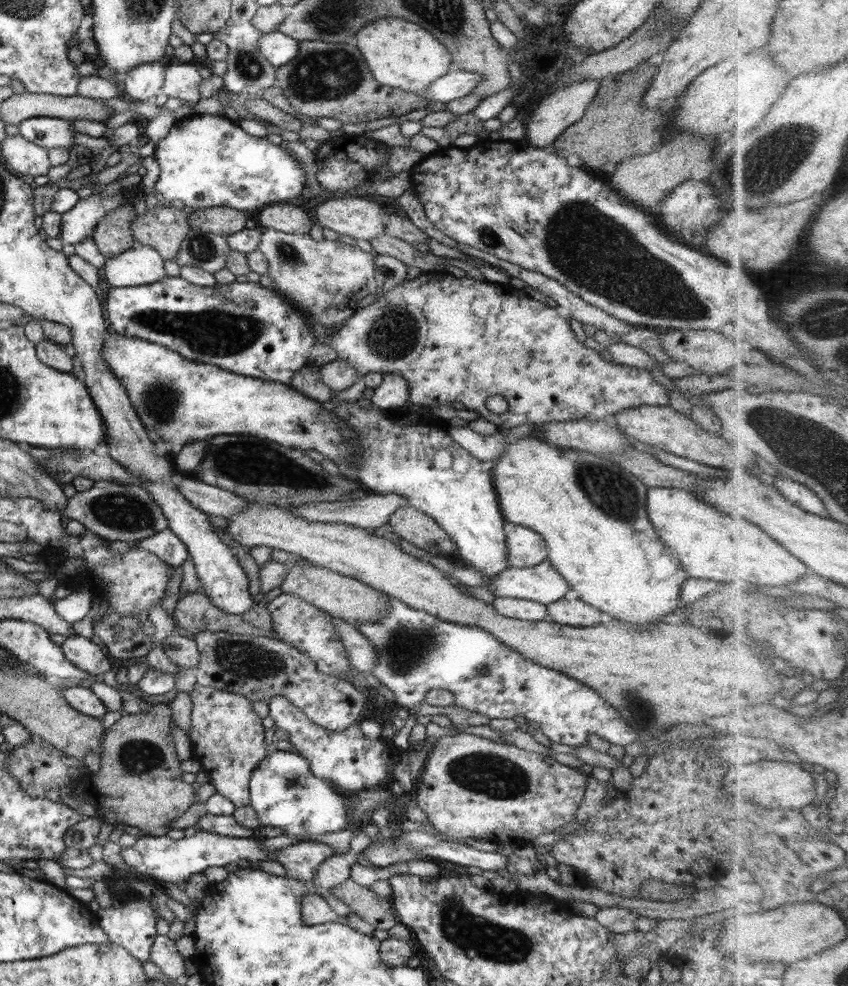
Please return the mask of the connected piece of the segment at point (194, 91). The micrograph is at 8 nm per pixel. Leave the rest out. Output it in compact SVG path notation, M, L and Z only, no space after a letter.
M171 61L165 67L162 92L170 98L180 98L182 102L196 105L201 99L200 83L203 81L194 62L180 63Z

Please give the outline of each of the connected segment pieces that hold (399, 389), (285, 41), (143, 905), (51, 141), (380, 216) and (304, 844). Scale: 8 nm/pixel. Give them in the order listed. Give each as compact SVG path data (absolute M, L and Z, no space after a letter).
M386 373L382 383L374 389L370 400L379 409L402 410L409 403L409 388L407 380L398 373Z
M274 31L263 34L262 38L258 39L258 50L264 54L272 66L278 67L297 57L298 41Z
M142 896L134 897L128 900L123 907L100 908L95 915L98 916L101 928L111 943L122 946L126 952L130 952L130 955L142 964L150 960L150 950L157 938L157 916L149 901Z
M28 118L18 125L20 136L42 148L71 148L74 143L75 129L70 121L60 118Z
M362 197L326 199L316 207L314 218L323 228L330 228L345 238L369 241L386 233L384 208Z
M304 840L278 849L276 860L286 867L286 877L309 883L320 863L334 854L331 845Z

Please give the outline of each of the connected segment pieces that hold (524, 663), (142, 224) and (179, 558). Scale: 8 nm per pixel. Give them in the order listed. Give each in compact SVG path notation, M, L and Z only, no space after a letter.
M386 594L384 596L389 601L387 615L376 622L363 622L356 628L370 639L377 650L377 661L370 673L394 692L396 701L403 711L417 704L424 704L429 690L442 689L454 693L455 704L452 706L486 714L491 719L524 716L528 721L537 722L542 734L554 743L579 747L586 745L592 736L598 736L618 746L638 741L638 732L629 725L629 722L582 682L576 682L556 670L538 666L536 662L524 658L519 652L502 644L483 628L446 622L424 610L406 606L396 598L388 597Z
M157 205L133 220L132 232L136 243L150 246L164 260L174 261L179 246L190 232L191 224L187 219L188 210L176 209L174 206Z
M169 529L135 541L135 546L155 554L172 567L179 567L189 557L187 546Z

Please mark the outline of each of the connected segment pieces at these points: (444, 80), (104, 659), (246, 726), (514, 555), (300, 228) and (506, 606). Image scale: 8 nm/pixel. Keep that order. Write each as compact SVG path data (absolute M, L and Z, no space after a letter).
M453 67L427 88L426 98L428 102L449 103L474 92L482 79L478 73Z
M76 634L67 637L61 644L64 656L82 670L93 675L103 675L116 670L117 665L107 657L98 644Z
M196 685L194 691L190 692L193 702L191 710L190 737L193 756L203 766L202 779L214 784L216 797L222 796L232 801L235 808L250 805L249 780L254 767L268 756L264 736L266 728L262 718L252 708L252 701L241 694L226 692L212 686Z
M506 521L504 524L507 546L507 566L526 568L547 560L545 540L524 526Z
M274 203L251 216L263 230L272 229L290 234L308 234L313 224L304 208L290 203Z
M501 598L492 600L491 605L502 616L520 619L523 621L546 621L551 622L547 613L547 605L531 602L524 599Z

